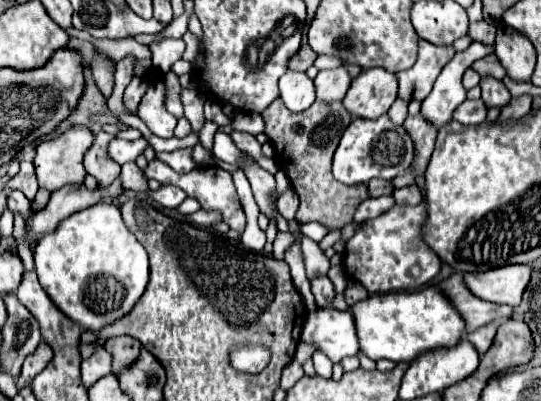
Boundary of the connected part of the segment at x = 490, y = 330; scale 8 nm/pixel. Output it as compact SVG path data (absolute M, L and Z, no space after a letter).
M490 323L490 325L484 325L484 327L476 329L474 333L468 333L466 337L470 337L470 343L478 349L480 355L484 355L488 351L488 347L492 345L492 339L496 335L496 329L498 329L498 325L496 323Z

